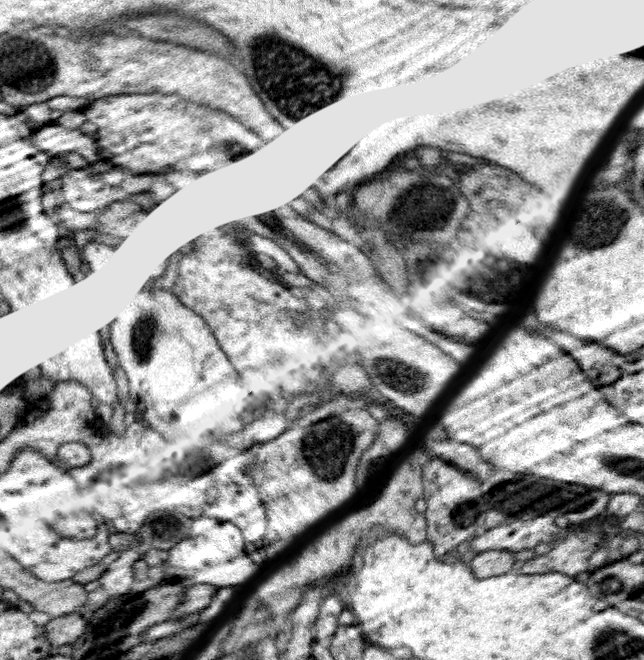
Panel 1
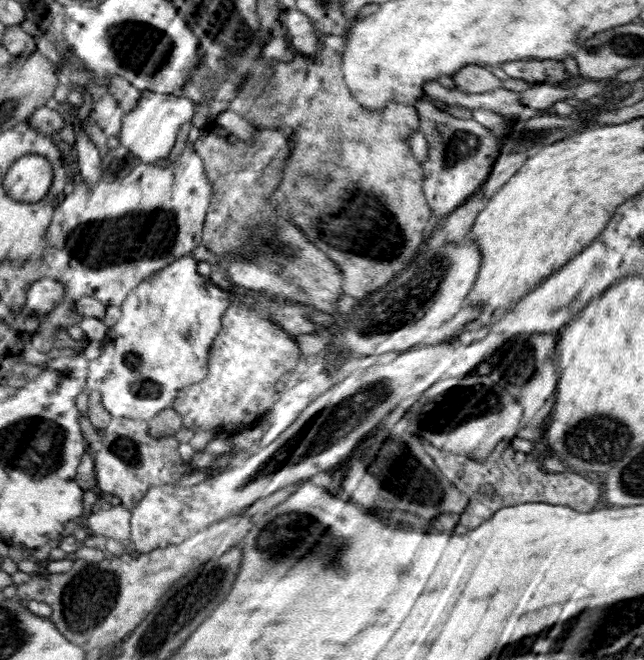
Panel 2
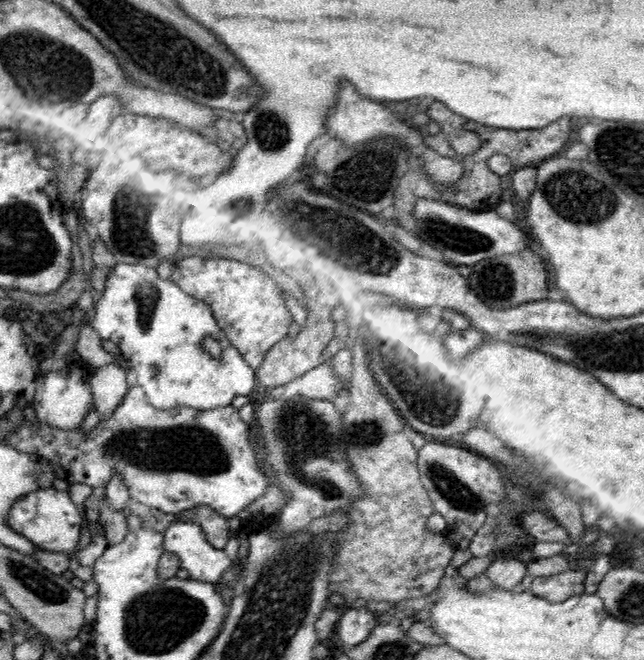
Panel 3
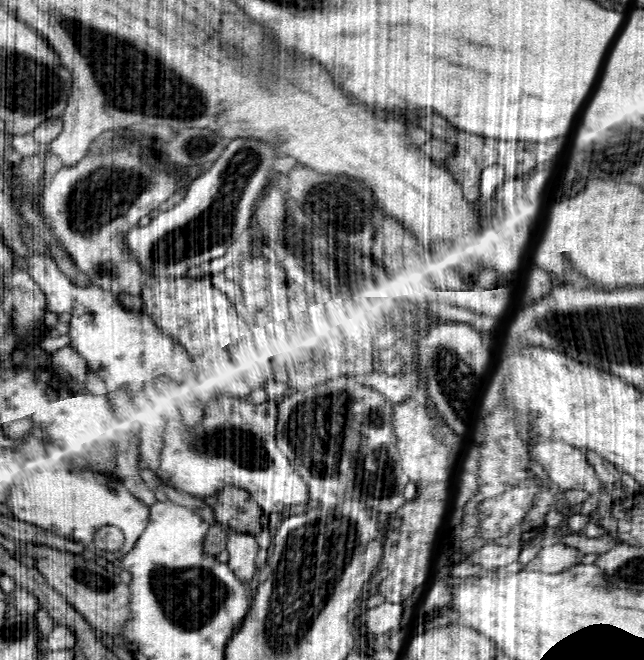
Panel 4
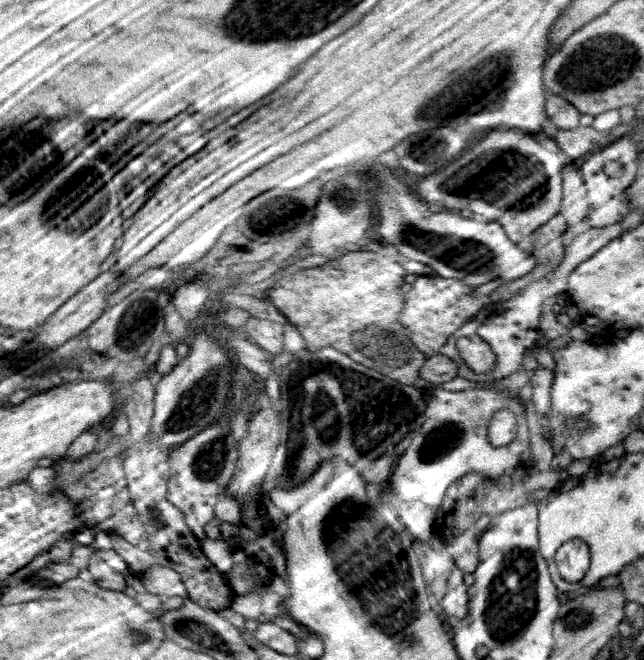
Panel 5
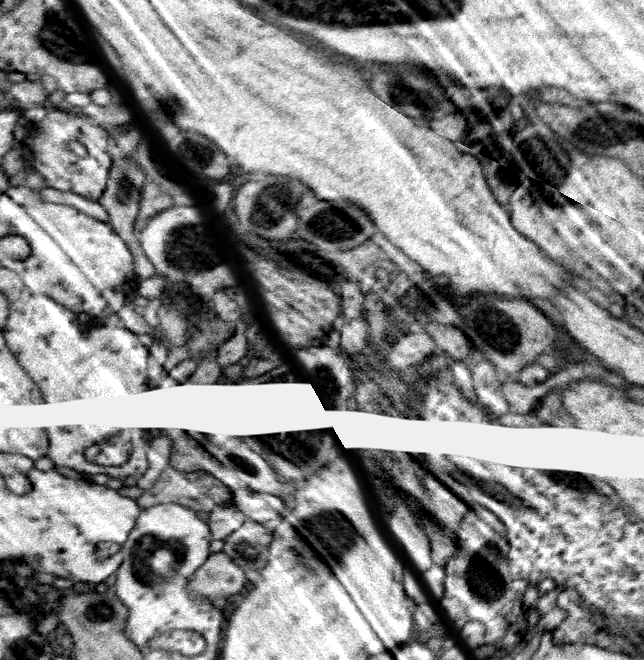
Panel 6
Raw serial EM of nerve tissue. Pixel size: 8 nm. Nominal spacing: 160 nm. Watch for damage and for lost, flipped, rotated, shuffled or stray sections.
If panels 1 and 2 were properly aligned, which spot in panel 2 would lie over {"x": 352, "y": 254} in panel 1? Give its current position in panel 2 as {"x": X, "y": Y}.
{"x": 341, "y": 445}

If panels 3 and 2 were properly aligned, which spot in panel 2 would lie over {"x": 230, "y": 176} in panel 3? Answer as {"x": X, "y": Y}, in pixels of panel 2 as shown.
{"x": 245, "y": 478}

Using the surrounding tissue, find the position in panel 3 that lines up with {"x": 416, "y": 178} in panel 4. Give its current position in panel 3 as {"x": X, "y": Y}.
{"x": 422, "y": 159}

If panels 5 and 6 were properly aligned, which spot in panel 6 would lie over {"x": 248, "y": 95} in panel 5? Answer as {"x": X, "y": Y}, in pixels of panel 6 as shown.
{"x": 382, "y": 76}

